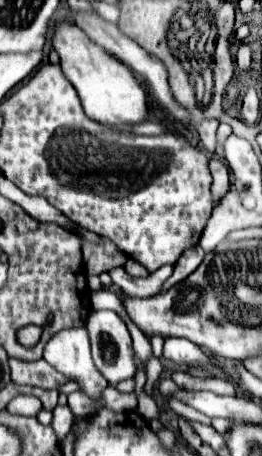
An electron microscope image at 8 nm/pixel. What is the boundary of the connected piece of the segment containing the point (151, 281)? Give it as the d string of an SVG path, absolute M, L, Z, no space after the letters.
M164 264L162 268L158 268L154 274L150 274L148 278L132 278L124 268L116 266L110 268L108 272L112 276L112 282L118 284L128 296L136 296L136 298L148 298L148 296L156 296L160 294L160 288L164 284L164 280L172 274L172 264Z

